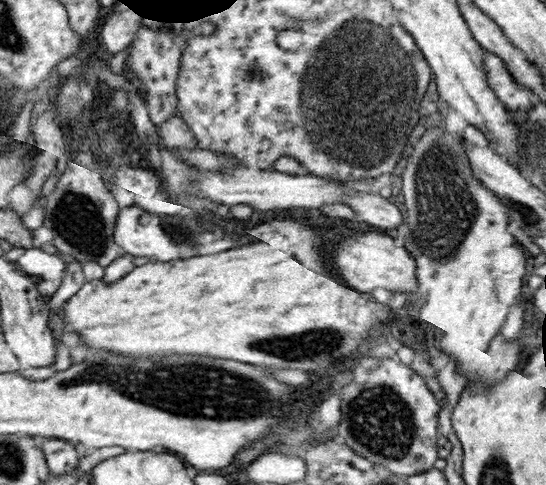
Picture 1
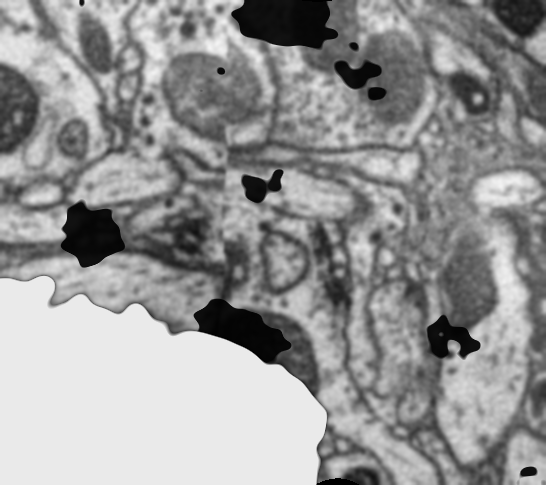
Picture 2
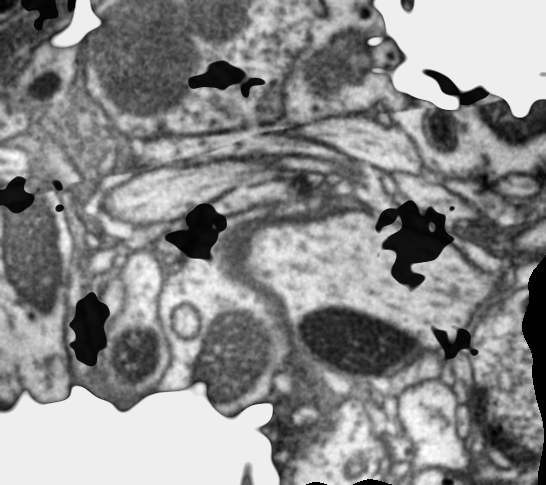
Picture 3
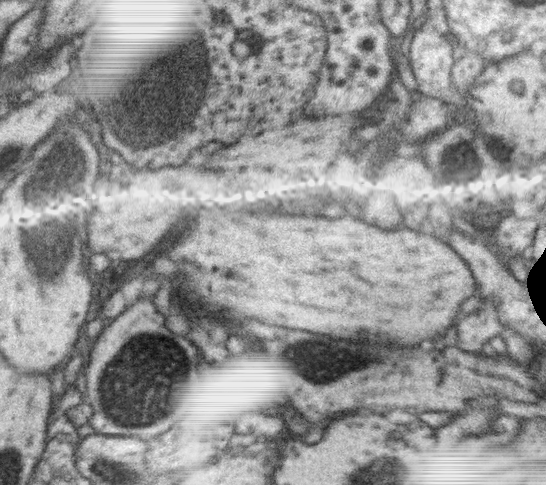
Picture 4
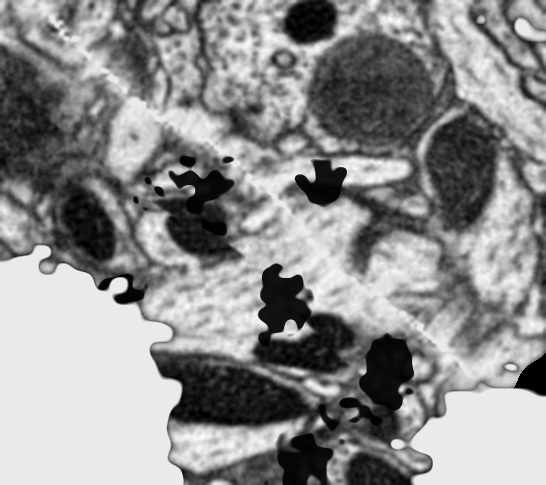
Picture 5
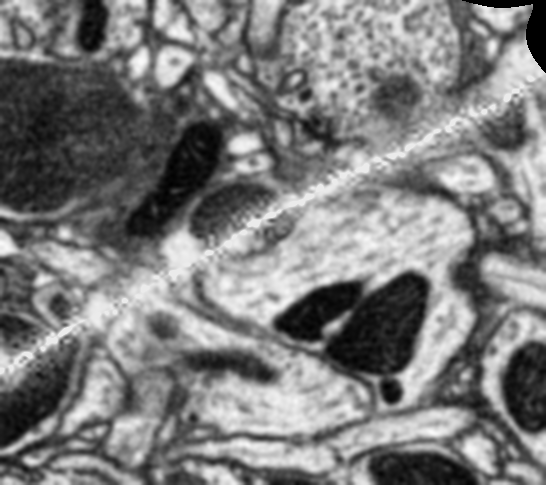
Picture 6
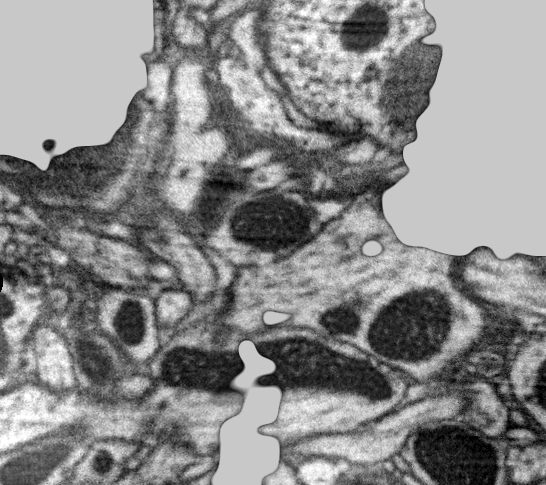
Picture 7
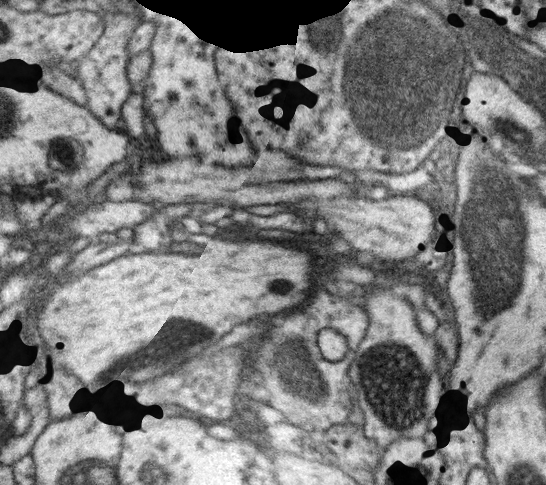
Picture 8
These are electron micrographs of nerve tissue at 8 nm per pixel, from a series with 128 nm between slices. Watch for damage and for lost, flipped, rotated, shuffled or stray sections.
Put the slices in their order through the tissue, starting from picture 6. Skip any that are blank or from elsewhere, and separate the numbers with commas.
6, 7, 5, 1, 4, 8, 3, 2

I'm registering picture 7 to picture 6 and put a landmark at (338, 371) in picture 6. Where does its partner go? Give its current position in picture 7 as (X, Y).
(389, 365)

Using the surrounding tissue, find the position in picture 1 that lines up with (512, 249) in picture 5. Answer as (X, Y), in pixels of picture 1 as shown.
(492, 262)

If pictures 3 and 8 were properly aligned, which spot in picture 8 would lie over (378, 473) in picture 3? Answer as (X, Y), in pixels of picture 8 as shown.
(127, 484)

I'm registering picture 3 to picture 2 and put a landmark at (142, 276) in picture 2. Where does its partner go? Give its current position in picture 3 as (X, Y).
(365, 240)

